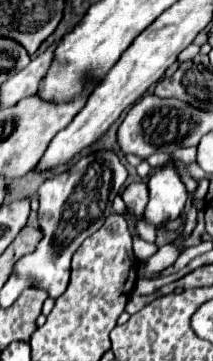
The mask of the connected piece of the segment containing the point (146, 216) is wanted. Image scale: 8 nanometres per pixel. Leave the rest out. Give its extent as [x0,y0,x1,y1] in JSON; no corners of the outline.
[143,166,187,228]

